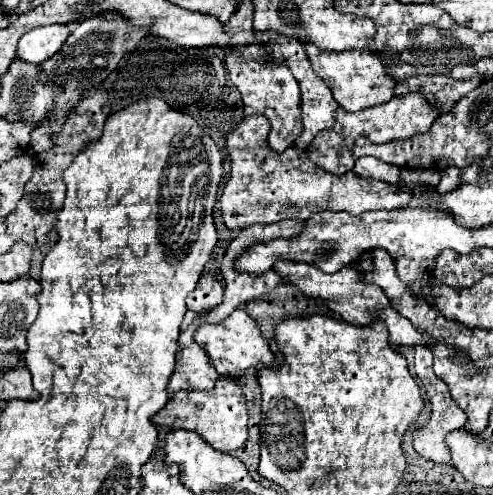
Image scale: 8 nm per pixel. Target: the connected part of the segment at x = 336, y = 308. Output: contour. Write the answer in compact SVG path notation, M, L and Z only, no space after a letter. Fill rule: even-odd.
M279 262L273 268L289 284L299 288L307 298L323 300L331 312L339 314L349 324L367 326L379 316L389 330L389 342L395 346L399 346L399 344L429 344L431 342L431 338L427 334L421 334L417 328L411 326L411 322L407 318L403 318L397 310L391 308L391 304L387 302L387 296L383 296L383 290L379 290L379 286L361 282L359 272L349 266L335 274L323 274L321 270L315 270L315 266L301 266L301 262Z

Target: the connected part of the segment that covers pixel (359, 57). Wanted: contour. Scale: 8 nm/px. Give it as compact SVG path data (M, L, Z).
M305 46L305 52L309 56L309 62L315 70L315 74L329 86L333 92L335 102L349 110L365 110L375 104L385 104L393 98L395 80L383 70L383 62L379 56L371 54L371 50L343 50L343 52L329 52L329 50L315 50L315 46Z

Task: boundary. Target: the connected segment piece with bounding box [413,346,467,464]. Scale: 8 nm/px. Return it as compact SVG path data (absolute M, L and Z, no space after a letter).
M415 346L415 372L417 372L417 376L421 378L421 382L423 382L423 386L425 386L427 398L429 398L429 402L431 402L431 412L429 412L429 420L427 420L425 424L421 424L421 426L413 432L413 446L415 446L415 450L417 450L423 458L427 458L427 460L431 460L431 462L435 462L435 464L451 464L451 460L449 460L449 450L447 450L447 446L445 446L445 436L447 436L449 432L453 432L453 430L463 428L465 422L467 422L467 416L459 410L459 406L455 404L455 400L451 398L451 394L449 394L449 390L447 390L447 384L445 384L441 378L435 376L435 372L433 372L431 366L433 366L433 352L431 352L427 346Z

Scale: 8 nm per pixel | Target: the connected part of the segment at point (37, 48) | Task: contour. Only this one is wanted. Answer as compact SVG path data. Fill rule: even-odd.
M51 24L33 28L31 32L23 34L17 44L17 58L31 64L41 64L51 58L59 48L65 44L69 36L69 28L65 24Z

